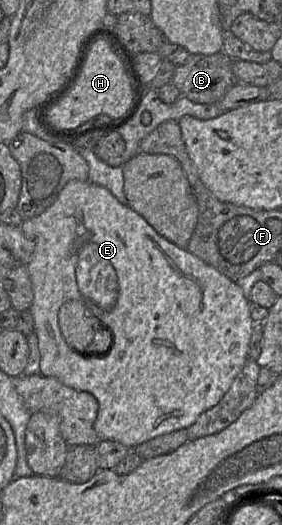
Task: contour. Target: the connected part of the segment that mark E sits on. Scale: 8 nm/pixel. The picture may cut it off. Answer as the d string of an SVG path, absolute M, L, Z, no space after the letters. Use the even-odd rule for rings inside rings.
M69 181L49 208L37 217L23 220L20 228L35 245L26 267L33 290L33 300L29 311L32 314L34 332L38 338L40 374L46 377L55 377L64 385L75 390L88 392L96 398L98 413L93 427L101 440L117 441L127 447L134 448L155 437L188 428L202 412L215 406L221 400L248 359L249 341L254 326L250 318L250 301L236 282L190 253L186 248L180 248L160 236L129 205L121 204L108 189L90 181ZM69 300L84 303L101 324L109 330L112 340L110 348L106 349L104 355L85 356L72 350L65 342L58 326L58 312L62 304Z

